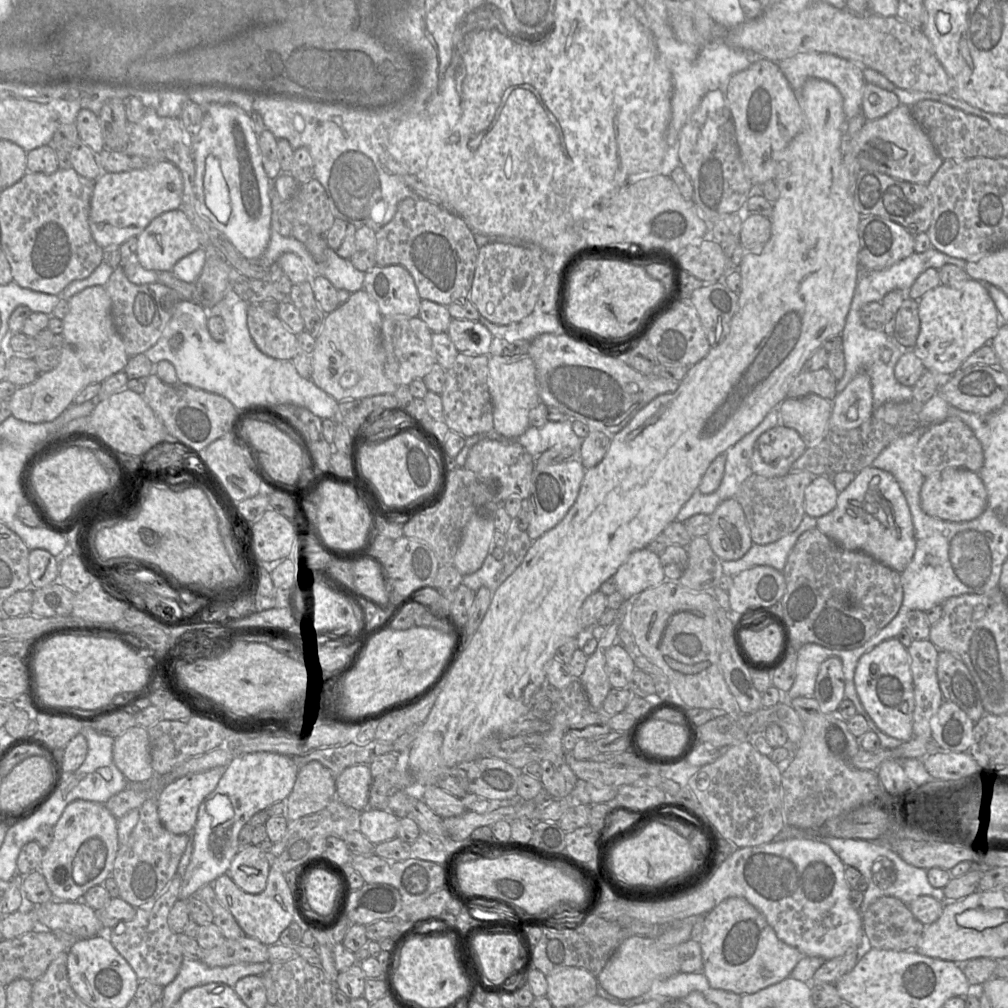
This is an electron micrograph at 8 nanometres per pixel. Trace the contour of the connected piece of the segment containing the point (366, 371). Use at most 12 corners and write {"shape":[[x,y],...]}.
{"shape":[[378,304],[326,314],[311,380],[337,402],[395,393]]}

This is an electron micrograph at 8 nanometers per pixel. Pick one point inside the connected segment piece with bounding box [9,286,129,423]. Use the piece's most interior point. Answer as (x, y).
(92, 351)

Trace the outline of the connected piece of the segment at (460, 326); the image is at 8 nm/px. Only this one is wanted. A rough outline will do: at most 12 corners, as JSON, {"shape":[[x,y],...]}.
{"shape":[[452,318],[458,352],[489,355],[493,336],[478,320]]}

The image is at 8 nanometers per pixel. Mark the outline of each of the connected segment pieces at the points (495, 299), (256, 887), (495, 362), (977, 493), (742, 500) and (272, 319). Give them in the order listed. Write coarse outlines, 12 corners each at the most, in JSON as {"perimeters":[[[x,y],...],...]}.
{"perimeters":[[[479,248],[469,300],[493,324],[534,310],[547,269],[530,250]],[[241,848],[227,874],[243,891],[262,892],[269,856]],[[489,356],[493,430],[519,437],[541,402],[529,356]],[[977,472],[925,477],[921,507],[951,522],[979,517],[987,491]],[[750,474],[735,499],[755,544],[801,523],[815,475]],[[249,304],[247,325],[257,348],[291,360],[297,335],[260,304]]]}

